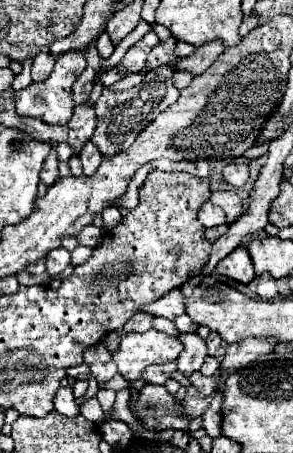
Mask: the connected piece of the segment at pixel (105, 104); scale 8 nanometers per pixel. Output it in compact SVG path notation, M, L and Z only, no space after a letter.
M158 66L150 72L144 74L144 80L138 86L132 86L130 90L124 92L114 92L110 86L104 86L98 102L96 102L96 116L98 116L98 126L92 136L96 146L100 148L102 154L114 154L120 150L126 150L136 136L160 114L166 110L170 104L174 104L180 96L180 90L174 86L174 68L170 66Z

